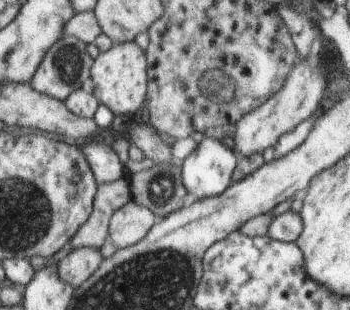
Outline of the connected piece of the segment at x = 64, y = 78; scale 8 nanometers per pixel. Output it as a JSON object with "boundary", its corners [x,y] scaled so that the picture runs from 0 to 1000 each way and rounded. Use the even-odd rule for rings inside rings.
{"boundary":[[[180,116],[169,126],[134,165],[117,210],[97,235],[97,248],[83,261],[91,284],[111,300],[180,326],[214,290],[249,284],[260,255],[257,229],[269,206],[266,184],[249,168],[249,145],[240,132],[209,116]]]}

